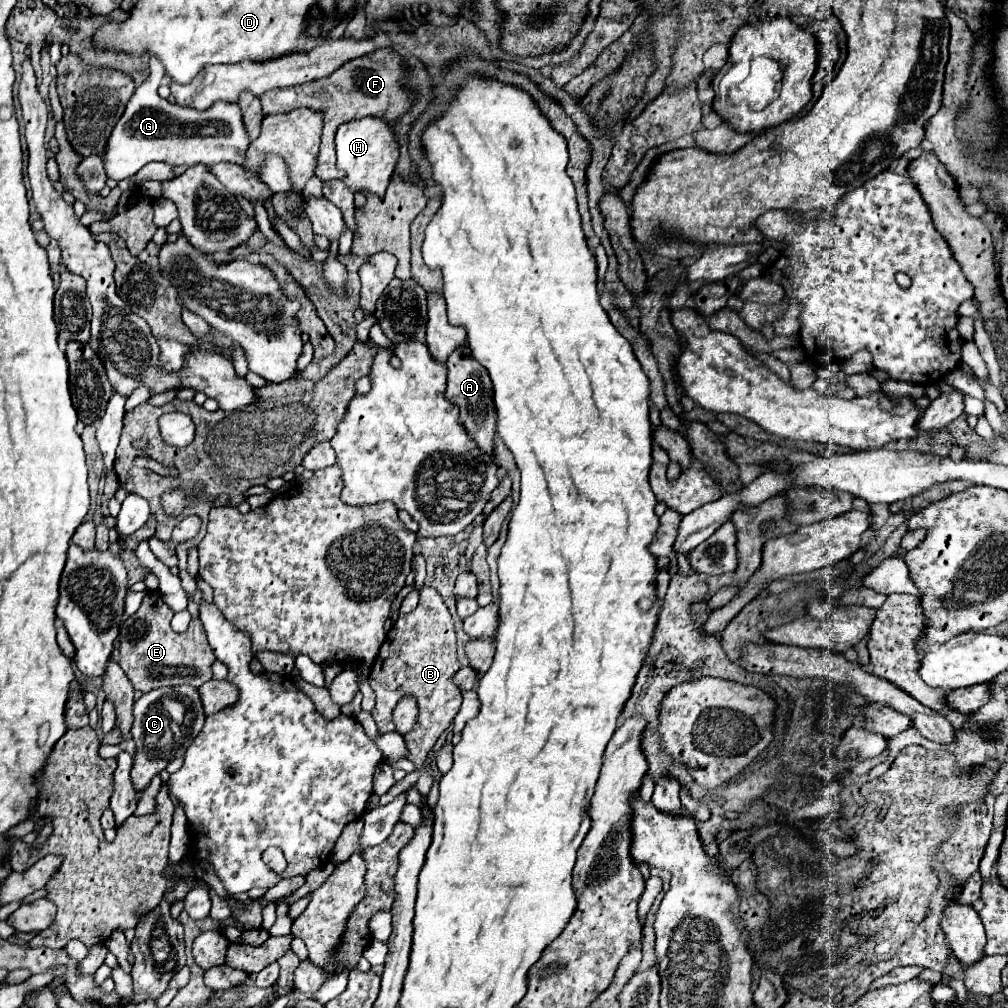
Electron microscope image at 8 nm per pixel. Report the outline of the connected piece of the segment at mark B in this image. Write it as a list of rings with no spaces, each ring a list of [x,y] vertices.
[[[422,588],[416,610],[400,616],[394,622],[368,676],[368,682],[376,694],[376,706],[372,710],[372,716],[376,720],[378,734],[396,730],[392,722],[392,710],[396,708],[400,698],[404,696],[416,698],[418,706],[416,728],[404,734],[404,742],[408,748],[406,758],[412,760],[418,770],[422,768],[428,750],[436,744],[440,734],[450,726],[450,722],[460,710],[462,692],[452,680],[452,676],[458,670],[460,662],[456,658],[456,634],[452,616],[442,596],[434,588]]]

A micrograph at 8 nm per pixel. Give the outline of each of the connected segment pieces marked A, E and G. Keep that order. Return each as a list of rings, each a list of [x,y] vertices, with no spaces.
[[[468,346],[456,348],[446,360],[446,366],[448,366],[446,398],[460,408],[460,422],[468,430],[470,438],[476,440],[476,444],[480,446],[482,452],[492,454],[492,450],[494,450],[492,438],[496,434],[496,410],[494,410],[494,402],[492,402],[492,380],[490,380],[486,368],[482,364],[478,364],[472,358],[472,354],[466,350],[468,350]]]
[[[148,592],[140,610],[122,622],[120,628],[120,666],[128,680],[132,680],[134,690],[150,692],[162,686],[190,684],[200,688],[212,678],[212,664],[216,656],[208,644],[206,632],[198,618],[194,618],[186,632],[178,634],[170,628],[172,610],[164,604],[160,592]]]
[[[150,58],[148,80],[144,80],[136,88],[134,96],[126,106],[126,112],[114,126],[112,136],[108,140],[108,148],[104,154],[108,178],[120,182],[124,178],[134,176],[148,162],[166,162],[172,166],[212,166],[218,162],[232,162],[244,166],[250,140],[242,122],[240,106],[232,102],[216,102],[208,110],[194,110],[170,104],[168,100],[158,96],[158,86],[162,84],[162,78],[164,66],[158,60]]]

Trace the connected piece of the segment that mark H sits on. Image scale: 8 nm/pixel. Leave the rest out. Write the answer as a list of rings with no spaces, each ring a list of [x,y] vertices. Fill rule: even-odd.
[[[378,116],[356,118],[350,122],[344,122],[338,128],[336,154],[338,154],[338,168],[346,172],[346,178],[342,182],[348,188],[384,196],[398,160],[398,138],[394,134],[392,124]]]

